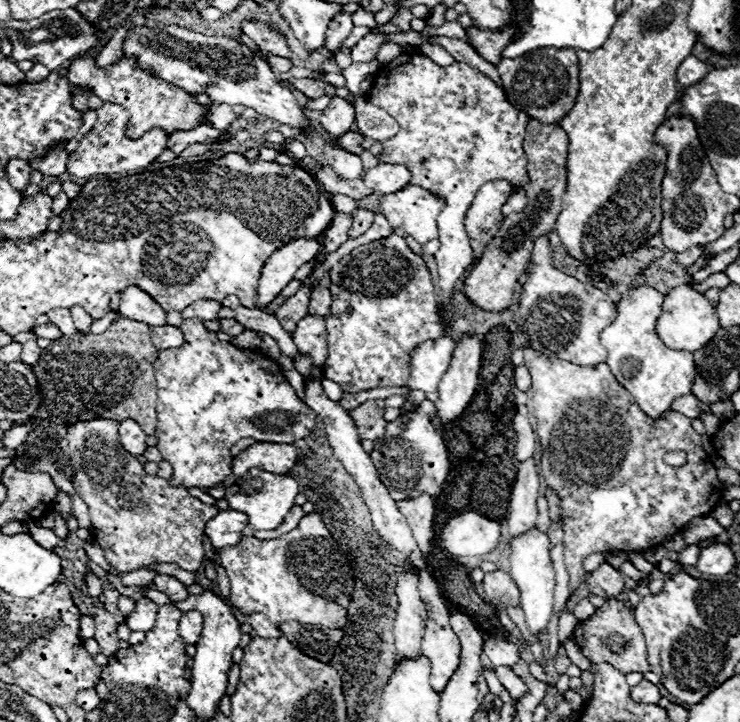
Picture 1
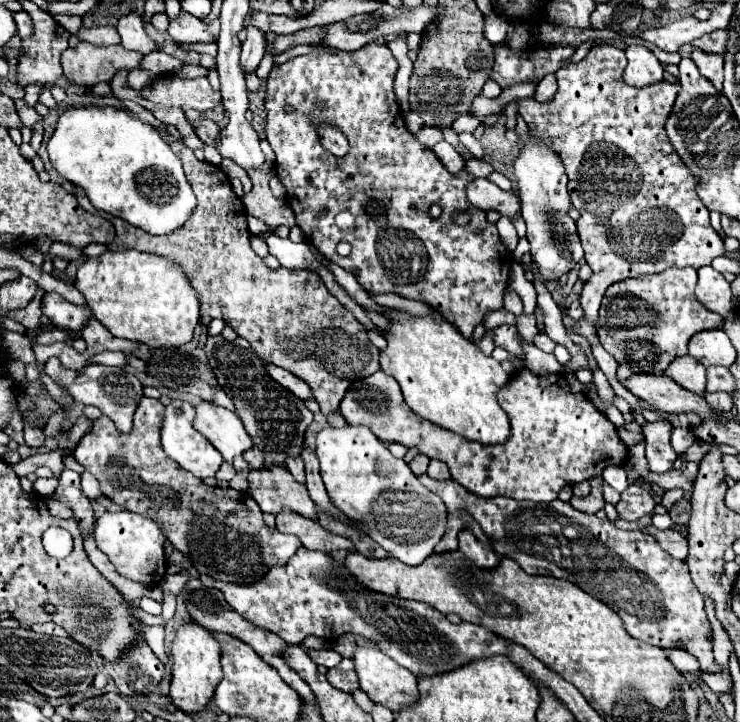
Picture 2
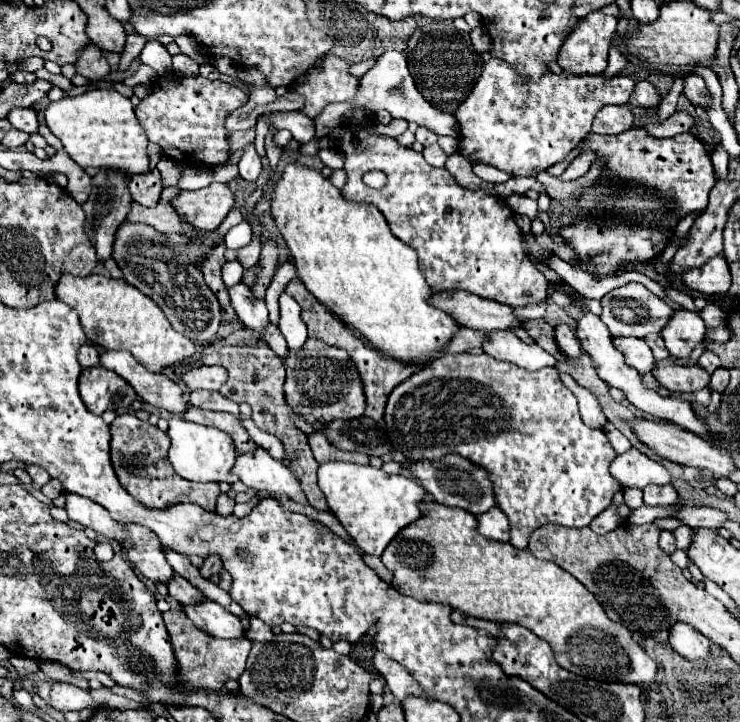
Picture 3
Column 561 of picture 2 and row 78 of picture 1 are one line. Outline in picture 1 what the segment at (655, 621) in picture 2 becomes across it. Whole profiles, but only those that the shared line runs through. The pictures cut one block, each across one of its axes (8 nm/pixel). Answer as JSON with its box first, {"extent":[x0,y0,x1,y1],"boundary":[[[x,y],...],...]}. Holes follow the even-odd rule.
{"extent":[496,48,578,124],"boundary":[[[536,48],[514,60],[500,60],[496,66],[512,106],[544,124],[558,124],[574,106],[578,96],[578,58],[572,48]]]}

